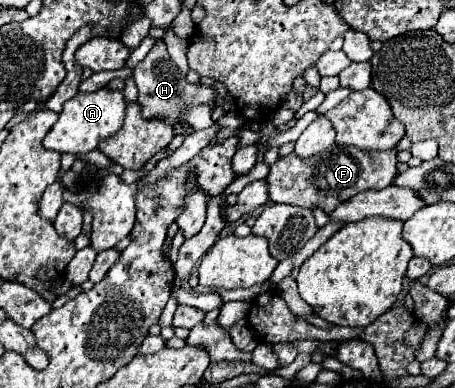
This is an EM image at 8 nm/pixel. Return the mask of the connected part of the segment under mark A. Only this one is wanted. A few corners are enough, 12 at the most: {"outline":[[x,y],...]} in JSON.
{"outline":[[120,90],[80,92],[64,104],[44,148],[86,154],[116,134]]}

